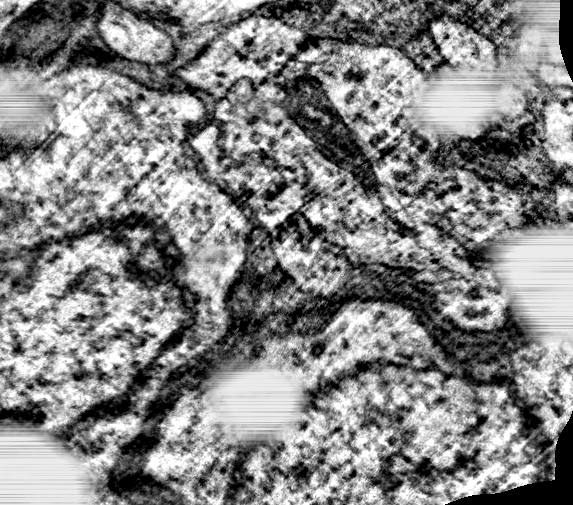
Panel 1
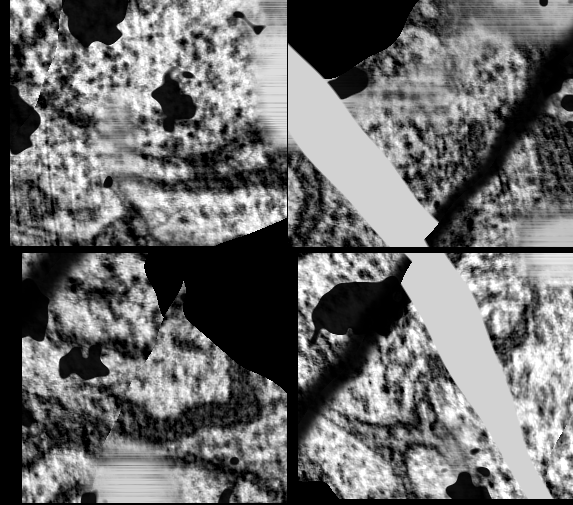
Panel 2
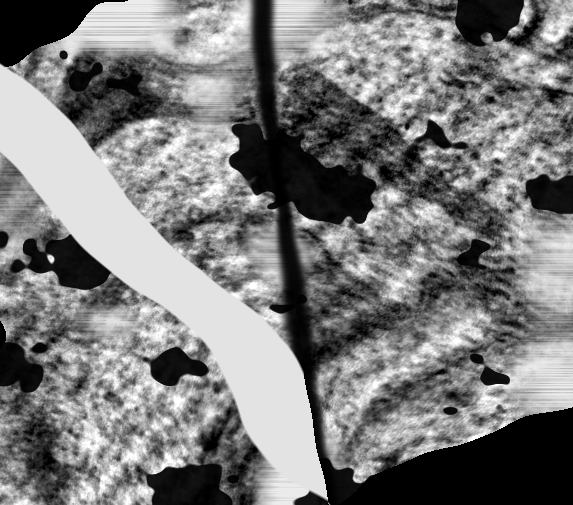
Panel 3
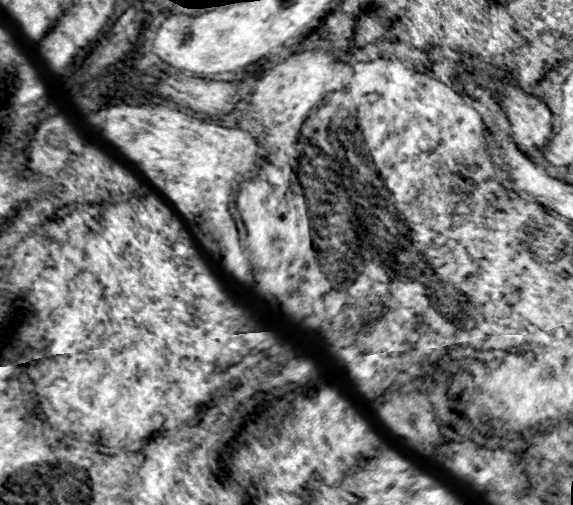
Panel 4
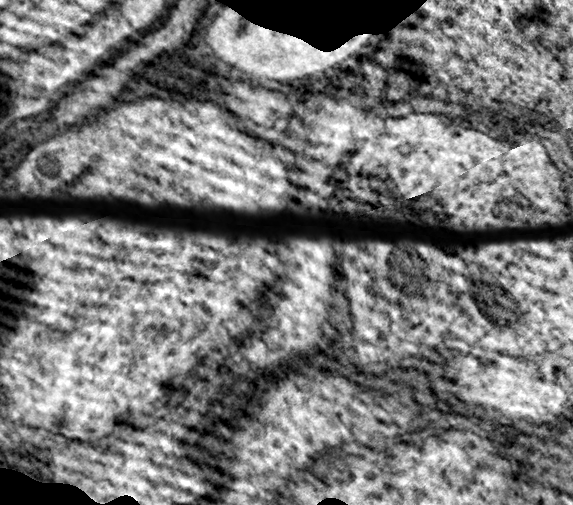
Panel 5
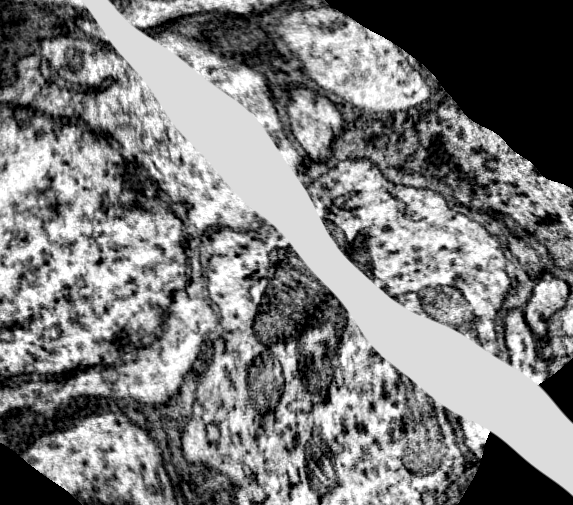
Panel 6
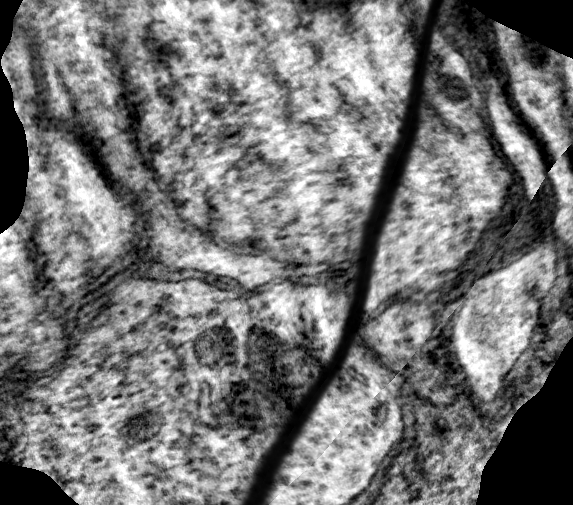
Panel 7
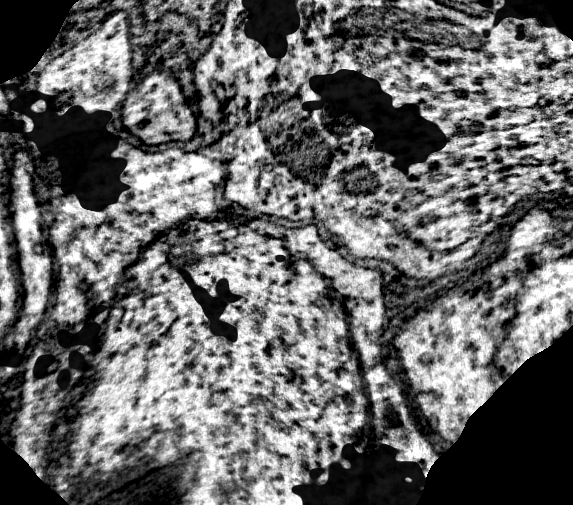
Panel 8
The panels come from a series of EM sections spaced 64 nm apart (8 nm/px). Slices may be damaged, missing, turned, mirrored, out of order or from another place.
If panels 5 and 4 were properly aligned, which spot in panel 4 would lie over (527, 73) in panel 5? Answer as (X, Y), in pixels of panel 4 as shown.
(480, 26)

